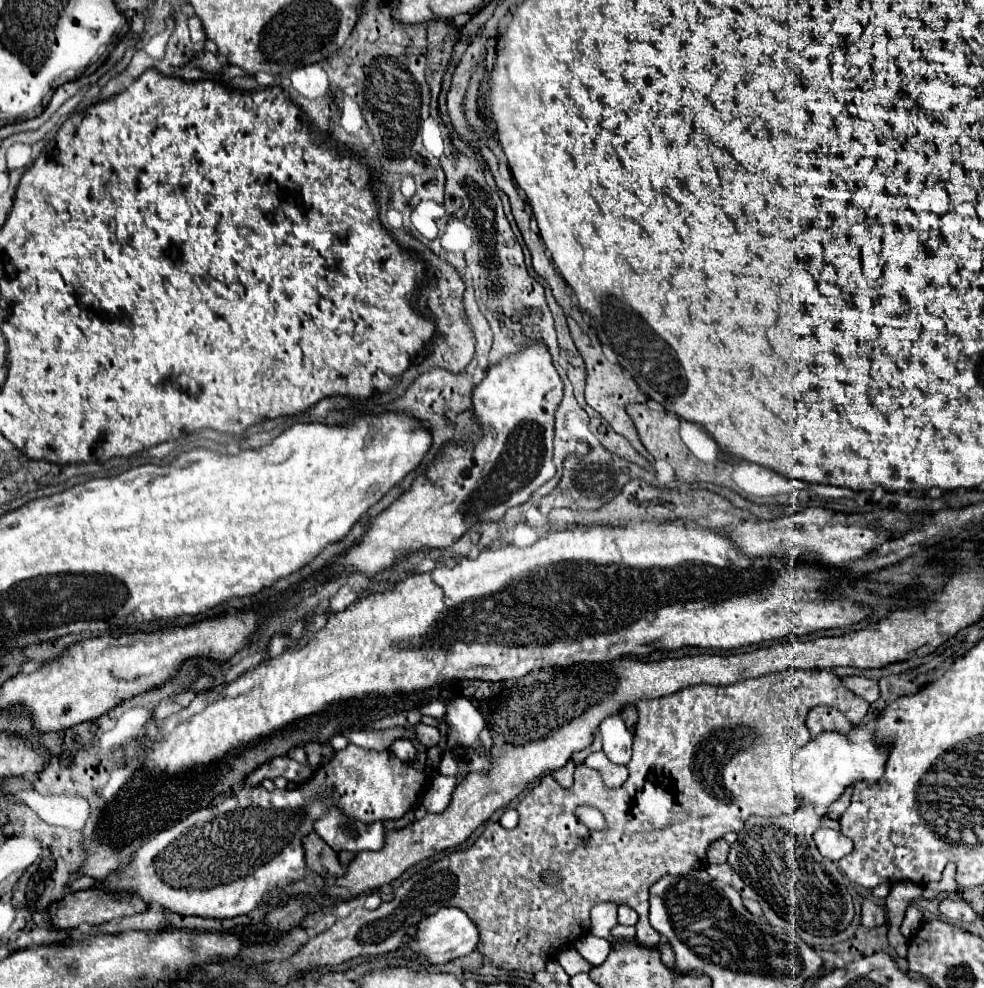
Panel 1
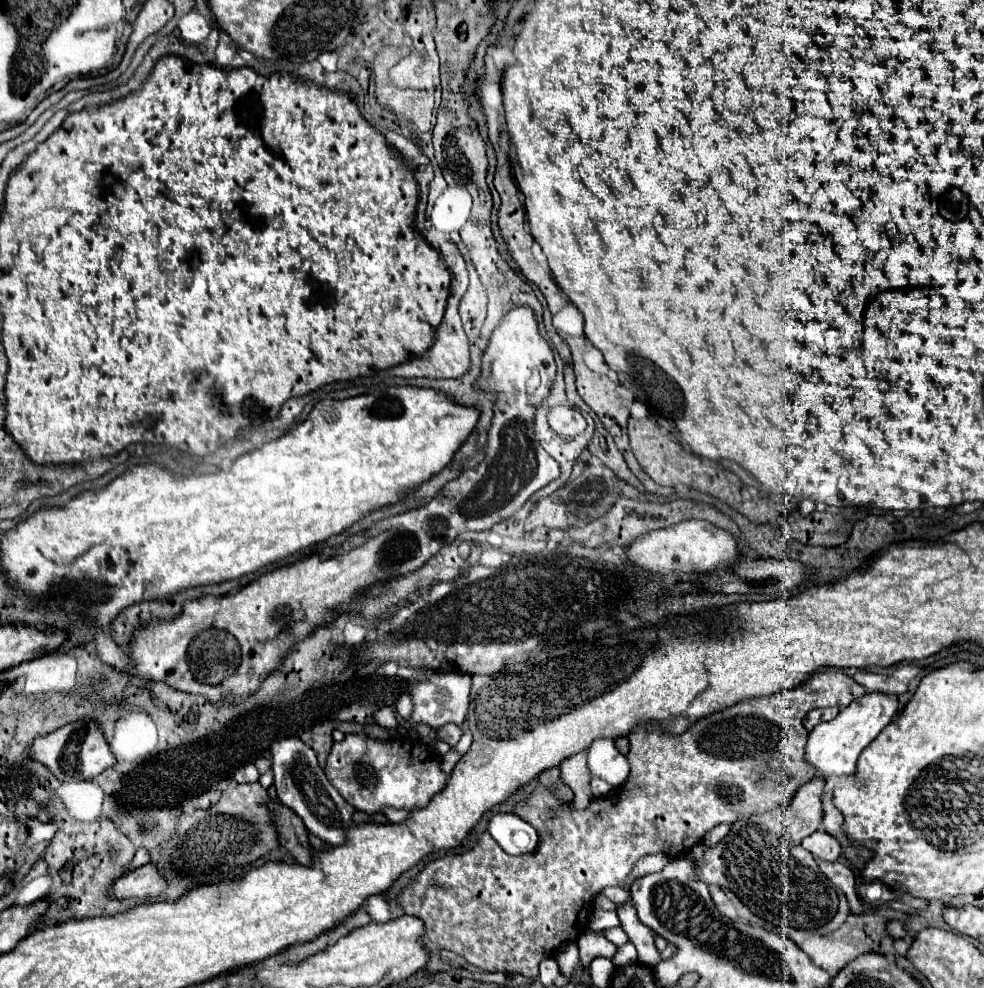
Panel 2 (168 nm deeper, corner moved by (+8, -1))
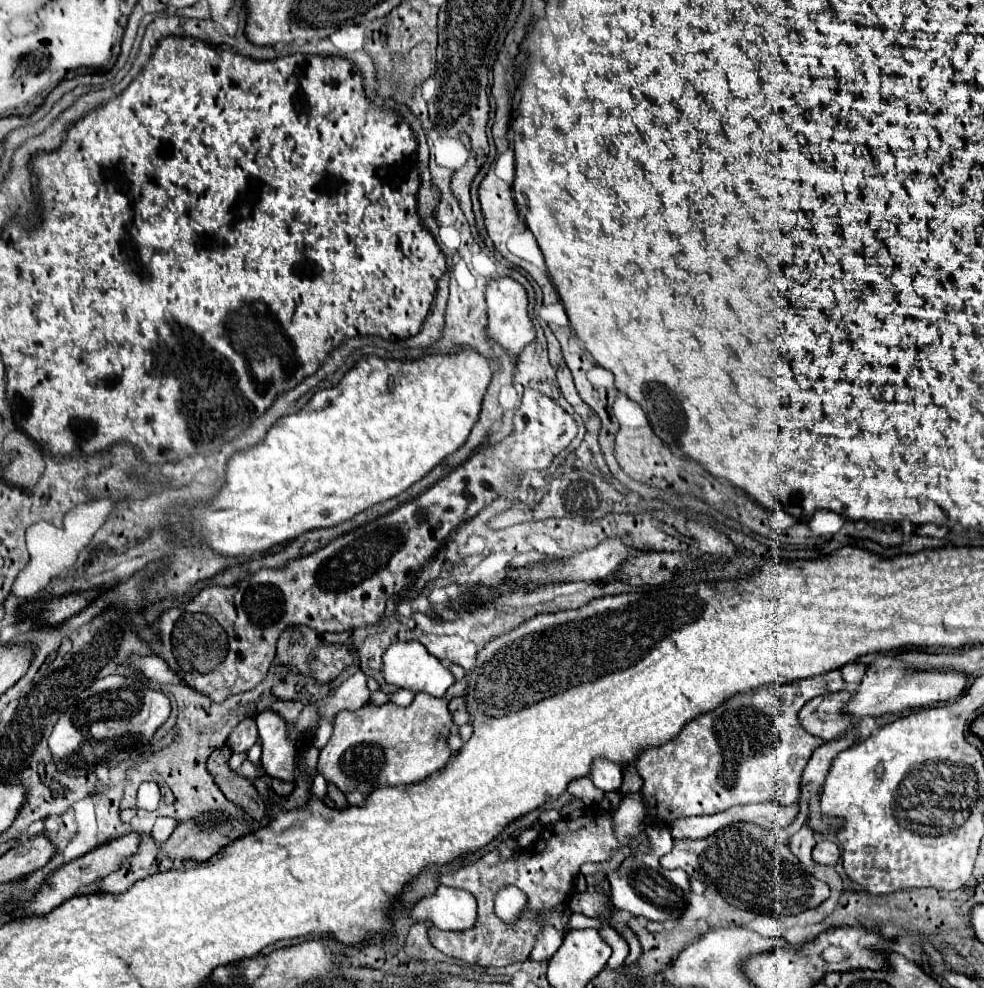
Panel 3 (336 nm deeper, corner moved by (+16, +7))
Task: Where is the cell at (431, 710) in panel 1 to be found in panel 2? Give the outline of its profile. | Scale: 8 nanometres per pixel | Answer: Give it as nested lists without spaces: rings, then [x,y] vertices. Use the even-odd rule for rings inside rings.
[[[402,693],[400,695],[400,699],[398,699],[398,703],[396,703],[396,709],[398,709],[398,713],[400,713],[400,717],[404,719],[404,721],[408,721],[410,717],[408,715],[412,715],[412,697],[408,695],[408,693]]]

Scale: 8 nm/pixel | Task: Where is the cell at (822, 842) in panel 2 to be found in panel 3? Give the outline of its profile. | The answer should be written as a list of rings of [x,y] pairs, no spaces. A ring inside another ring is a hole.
[[[820,841],[814,851],[812,851],[812,859],[818,865],[836,865],[840,859],[840,847],[834,841]]]

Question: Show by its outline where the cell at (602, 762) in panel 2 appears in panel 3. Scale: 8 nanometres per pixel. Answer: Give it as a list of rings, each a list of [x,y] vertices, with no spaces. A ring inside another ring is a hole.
[[[596,759],[596,763],[592,765],[592,773],[590,773],[592,783],[610,793],[610,791],[618,791],[622,785],[622,769],[614,763],[608,763],[604,759]]]

